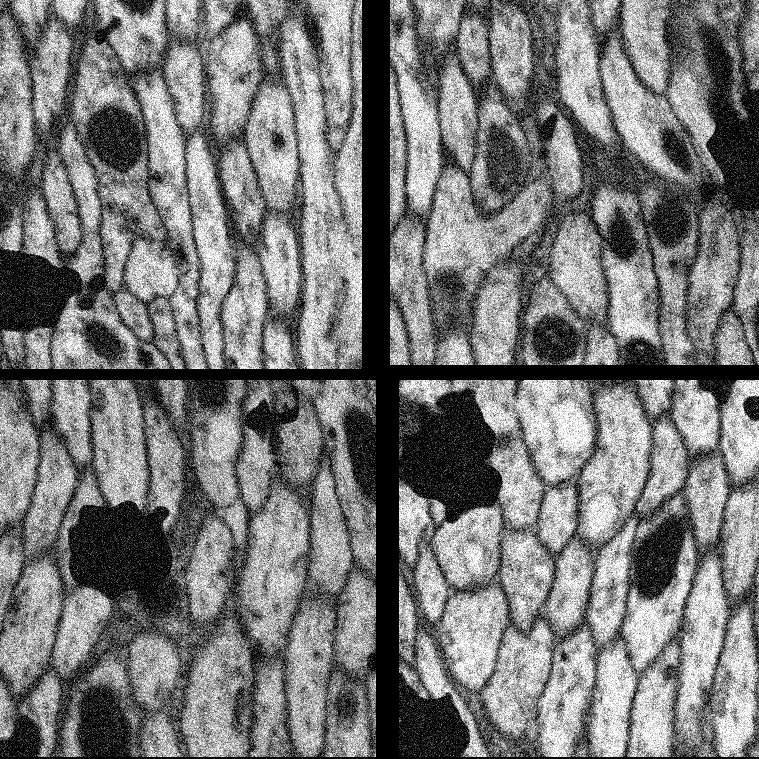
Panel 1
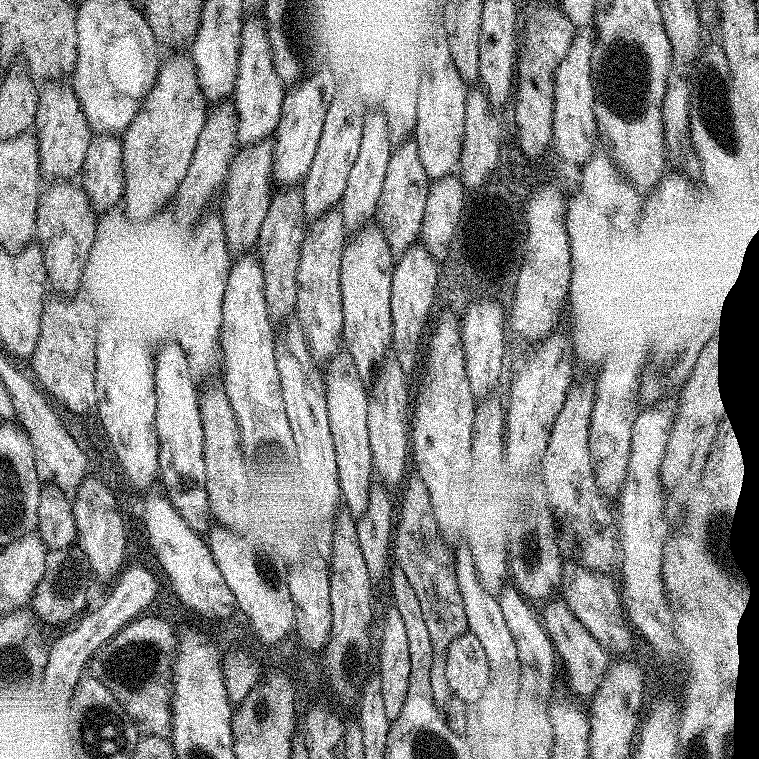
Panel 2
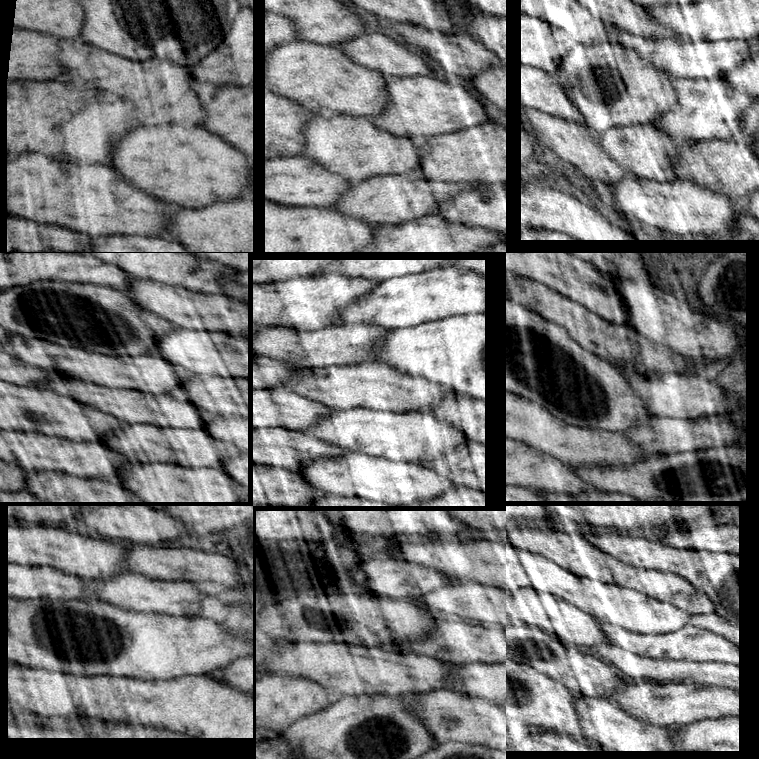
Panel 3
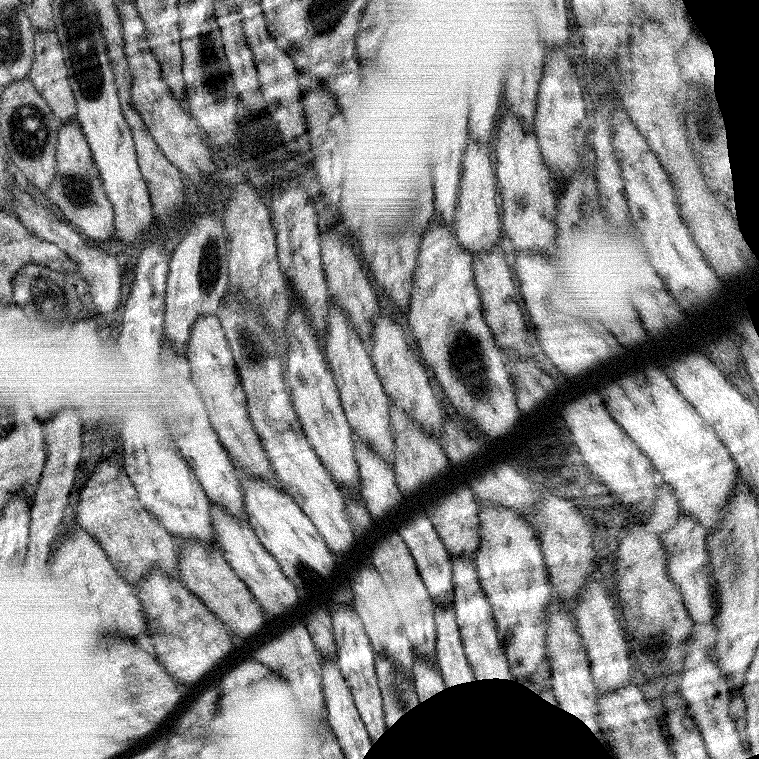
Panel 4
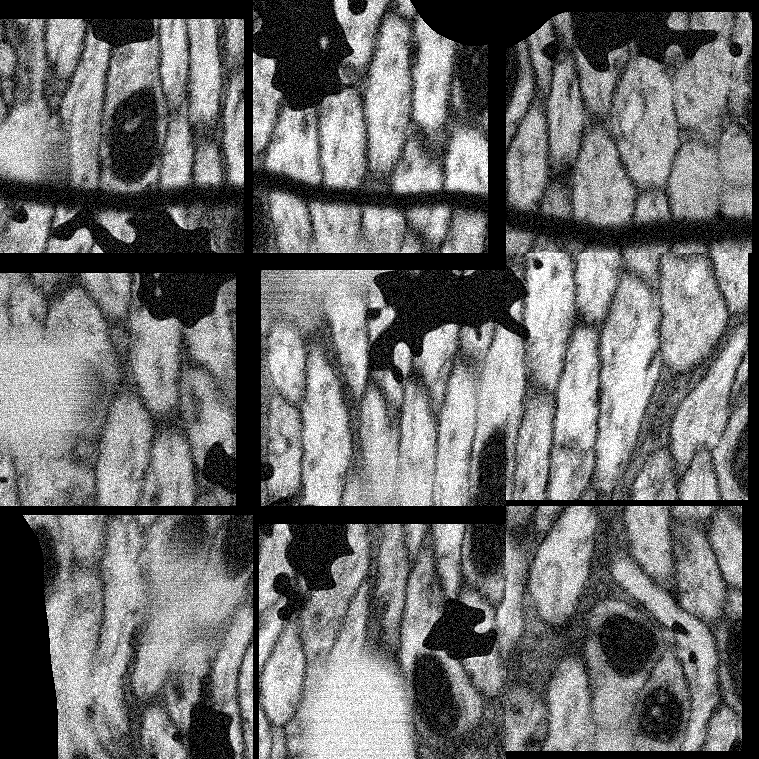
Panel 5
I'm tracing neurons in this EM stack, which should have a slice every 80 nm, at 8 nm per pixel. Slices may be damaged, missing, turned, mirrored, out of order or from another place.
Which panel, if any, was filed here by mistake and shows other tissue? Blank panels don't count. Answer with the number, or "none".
none

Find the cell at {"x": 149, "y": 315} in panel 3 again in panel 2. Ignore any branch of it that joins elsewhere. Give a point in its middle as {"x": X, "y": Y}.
{"x": 297, "y": 30}

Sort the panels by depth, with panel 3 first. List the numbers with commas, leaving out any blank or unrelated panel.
3, 5, 2, 4, 1

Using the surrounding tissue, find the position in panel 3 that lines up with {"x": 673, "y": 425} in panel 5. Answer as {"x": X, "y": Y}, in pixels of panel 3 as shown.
{"x": 561, "y": 162}

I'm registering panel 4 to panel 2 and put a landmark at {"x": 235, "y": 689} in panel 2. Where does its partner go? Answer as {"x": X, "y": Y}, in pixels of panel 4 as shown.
{"x": 141, "y": 139}

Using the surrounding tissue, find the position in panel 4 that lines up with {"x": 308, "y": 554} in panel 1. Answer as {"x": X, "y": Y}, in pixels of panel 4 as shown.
{"x": 732, "y": 462}

